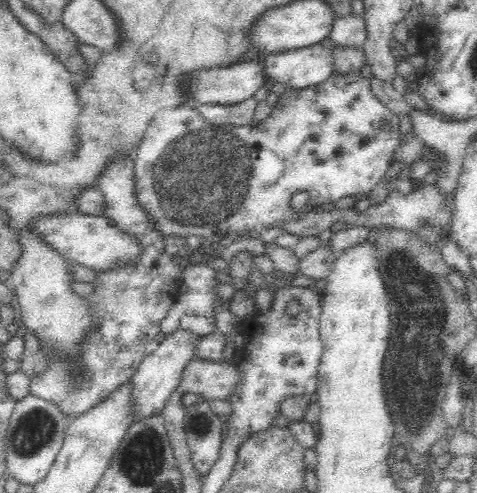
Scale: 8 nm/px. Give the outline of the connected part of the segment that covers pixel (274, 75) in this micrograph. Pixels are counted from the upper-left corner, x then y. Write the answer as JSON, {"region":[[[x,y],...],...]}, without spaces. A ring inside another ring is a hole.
{"region":[[[320,43],[282,52],[282,54],[272,54],[264,57],[264,68],[266,74],[274,80],[276,84],[285,85],[286,88],[303,89],[315,84],[320,84],[328,80],[335,73],[333,50],[323,48]]]}

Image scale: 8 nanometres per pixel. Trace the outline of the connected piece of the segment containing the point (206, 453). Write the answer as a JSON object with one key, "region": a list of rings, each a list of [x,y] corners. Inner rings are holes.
{"region":[[[208,400],[185,408],[183,431],[189,446],[189,460],[197,476],[210,472],[218,460],[222,438],[223,418],[218,416],[208,404]]]}

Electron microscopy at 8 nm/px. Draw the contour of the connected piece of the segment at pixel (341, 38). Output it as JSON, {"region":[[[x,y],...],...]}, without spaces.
{"region":[[[353,13],[335,16],[329,38],[336,46],[362,47],[367,37],[365,20]]]}

